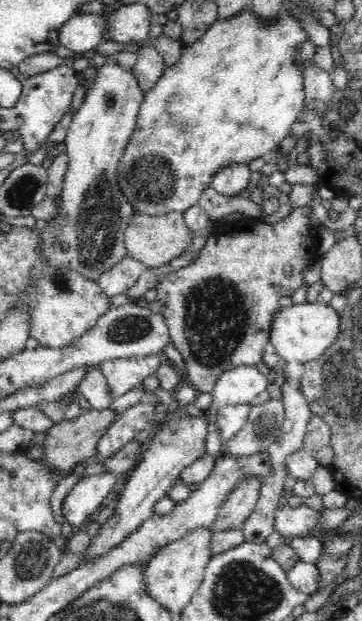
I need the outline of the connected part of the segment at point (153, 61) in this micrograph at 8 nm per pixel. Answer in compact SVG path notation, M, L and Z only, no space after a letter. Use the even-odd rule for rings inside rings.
M154 44L146 45L134 53L138 56L138 61L133 67L134 76L138 79L140 90L150 91L167 69L164 59L158 54Z

